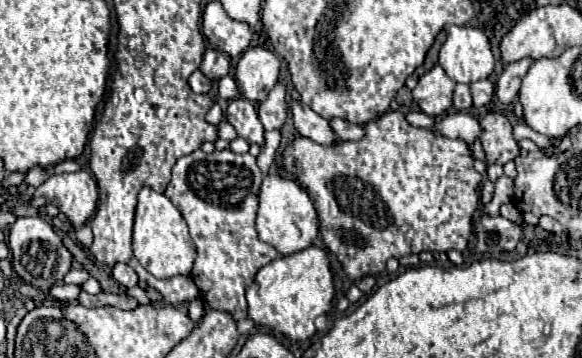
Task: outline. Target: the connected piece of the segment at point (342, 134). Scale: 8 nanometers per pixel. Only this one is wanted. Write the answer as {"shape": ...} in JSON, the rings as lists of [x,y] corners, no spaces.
{"shape":[[[333,118],[333,120],[329,120],[329,124],[333,128],[333,134],[339,140],[361,140],[363,138],[363,128],[357,124],[351,124],[341,118]]]}

